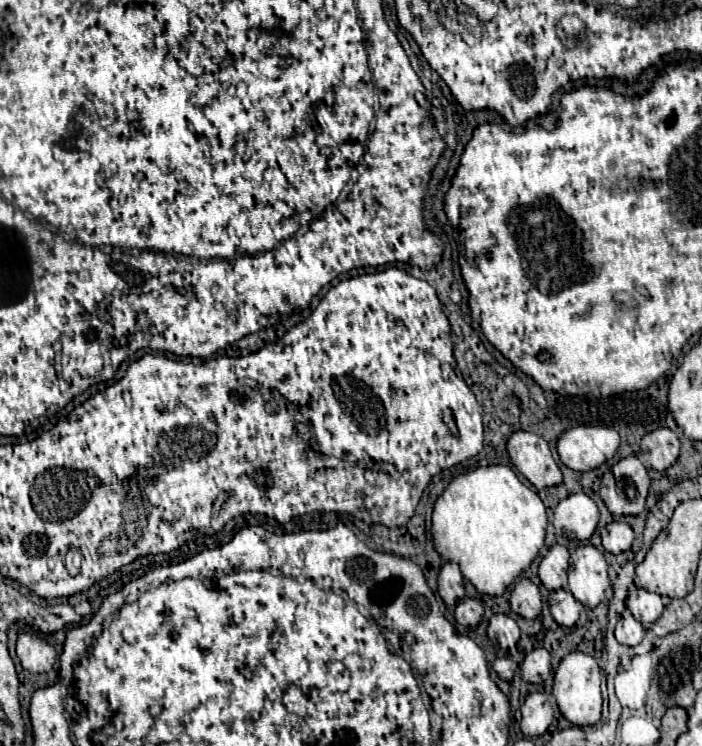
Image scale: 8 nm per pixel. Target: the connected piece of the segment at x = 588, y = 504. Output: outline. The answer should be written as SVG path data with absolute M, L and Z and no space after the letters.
M578 492L558 502L552 524L558 532L584 542L594 534L598 518L600 518L600 512L596 502L584 492Z

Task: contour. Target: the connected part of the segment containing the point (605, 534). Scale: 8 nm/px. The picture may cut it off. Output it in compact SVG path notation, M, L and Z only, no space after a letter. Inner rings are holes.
M610 522L600 530L602 536L602 546L604 550L612 552L612 554L620 554L630 550L632 540L634 540L634 532L626 522Z

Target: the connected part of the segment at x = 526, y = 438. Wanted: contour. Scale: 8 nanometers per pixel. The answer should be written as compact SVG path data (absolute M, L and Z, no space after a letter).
M514 432L508 438L508 456L536 488L548 488L562 482L562 472L550 454L548 442L532 432Z

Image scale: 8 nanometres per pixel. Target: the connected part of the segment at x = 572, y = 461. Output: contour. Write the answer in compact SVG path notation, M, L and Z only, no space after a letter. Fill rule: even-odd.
M574 426L556 444L560 460L576 470L588 472L610 460L620 444L618 432L606 426Z

